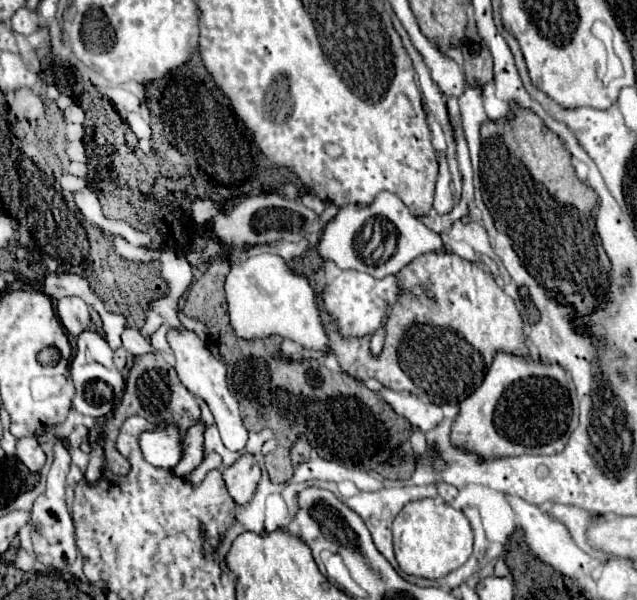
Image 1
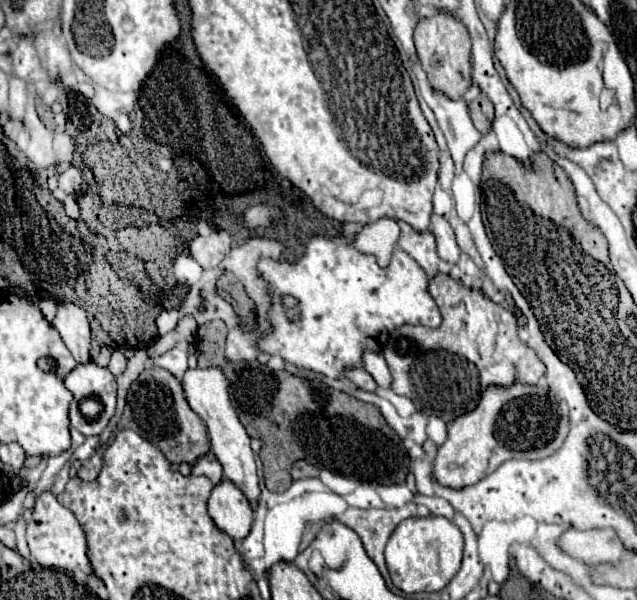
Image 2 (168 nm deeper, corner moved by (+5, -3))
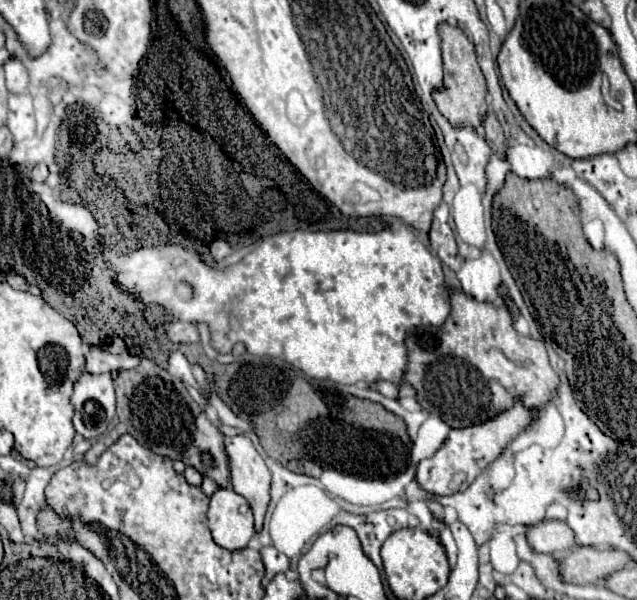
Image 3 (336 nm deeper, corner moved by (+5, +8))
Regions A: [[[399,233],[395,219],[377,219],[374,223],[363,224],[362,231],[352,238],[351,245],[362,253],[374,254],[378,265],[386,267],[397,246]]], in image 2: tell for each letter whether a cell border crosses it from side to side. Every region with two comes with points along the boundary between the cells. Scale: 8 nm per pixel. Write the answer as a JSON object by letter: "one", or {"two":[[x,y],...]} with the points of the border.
{"A":"one"}

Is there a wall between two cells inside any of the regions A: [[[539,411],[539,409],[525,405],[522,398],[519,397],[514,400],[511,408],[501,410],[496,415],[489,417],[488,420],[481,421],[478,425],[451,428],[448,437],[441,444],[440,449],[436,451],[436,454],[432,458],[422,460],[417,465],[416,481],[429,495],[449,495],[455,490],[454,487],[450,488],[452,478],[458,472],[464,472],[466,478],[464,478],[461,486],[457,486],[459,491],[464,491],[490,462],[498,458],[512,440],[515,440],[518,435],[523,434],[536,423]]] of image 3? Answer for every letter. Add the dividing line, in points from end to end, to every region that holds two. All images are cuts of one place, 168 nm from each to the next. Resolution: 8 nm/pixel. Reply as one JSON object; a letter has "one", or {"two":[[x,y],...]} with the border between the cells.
{"A":"one"}

